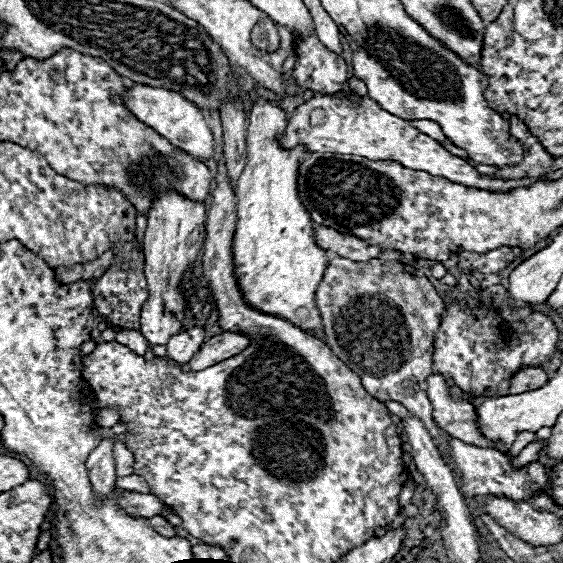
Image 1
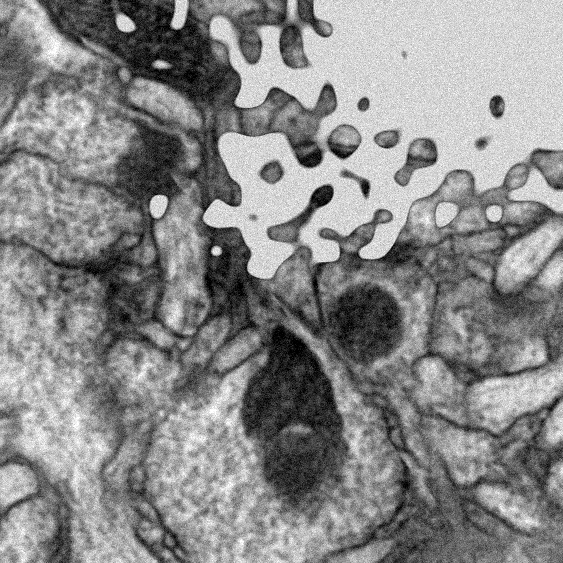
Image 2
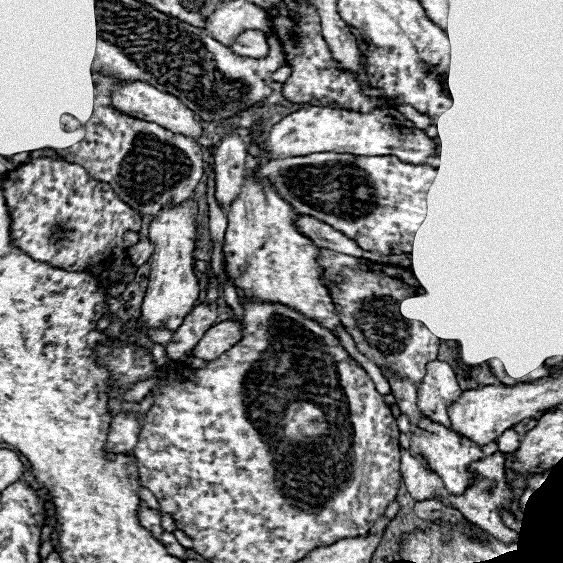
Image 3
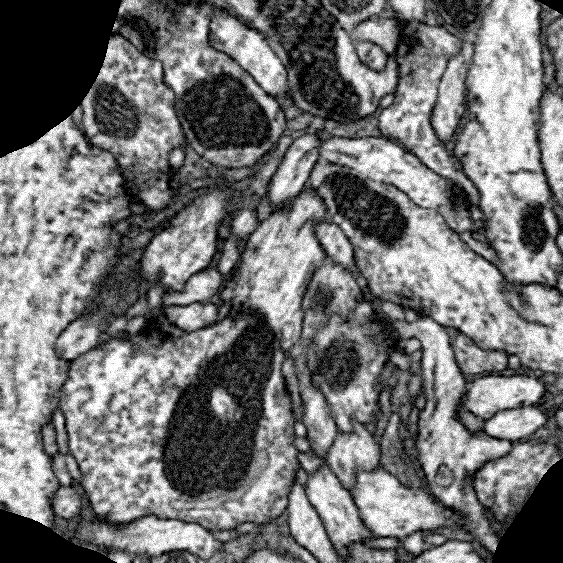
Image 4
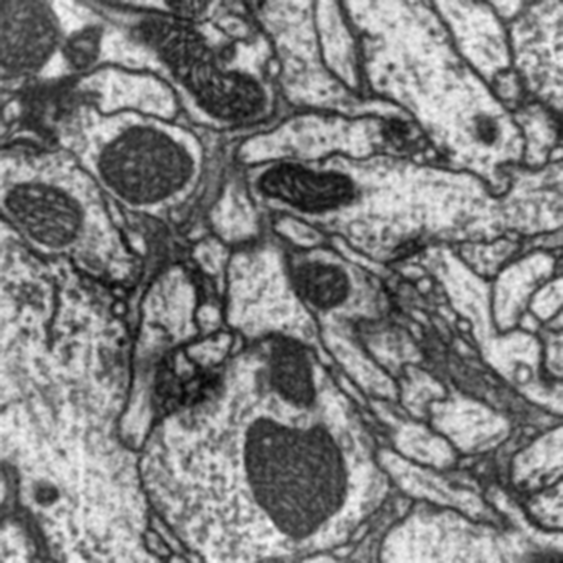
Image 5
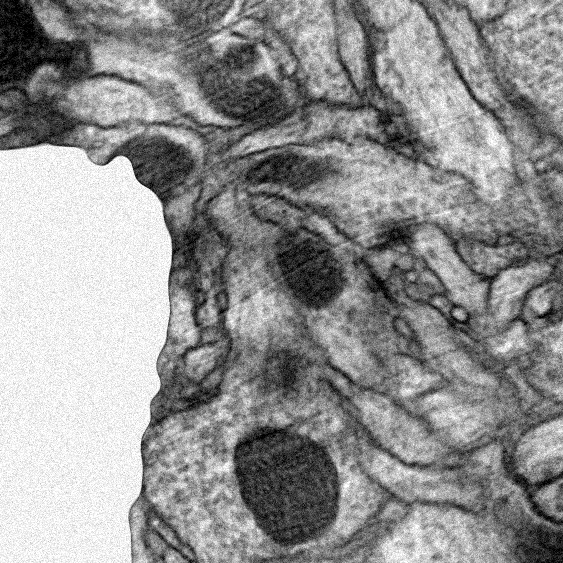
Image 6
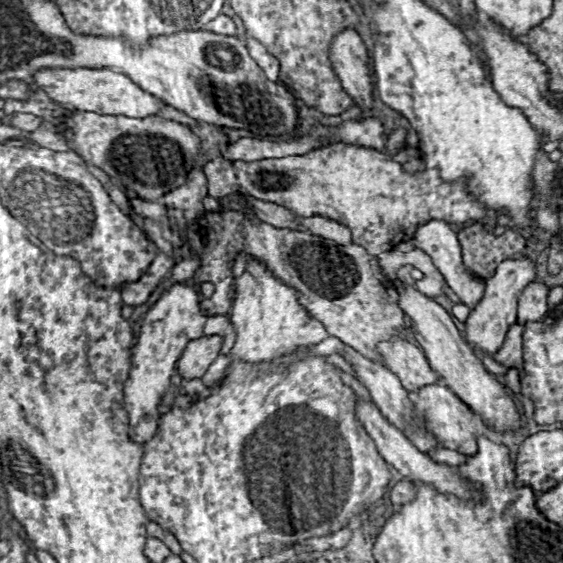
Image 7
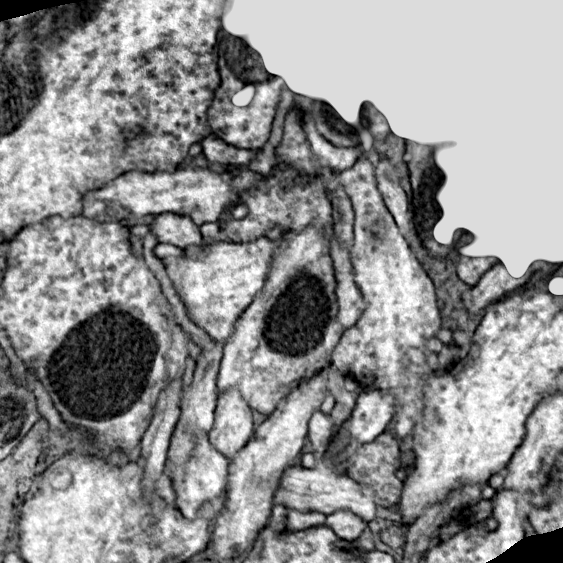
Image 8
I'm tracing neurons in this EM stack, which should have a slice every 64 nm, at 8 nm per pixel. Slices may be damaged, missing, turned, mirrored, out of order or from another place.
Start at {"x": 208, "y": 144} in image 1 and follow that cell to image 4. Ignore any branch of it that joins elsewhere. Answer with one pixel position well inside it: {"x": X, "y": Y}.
{"x": 247, "y": 48}

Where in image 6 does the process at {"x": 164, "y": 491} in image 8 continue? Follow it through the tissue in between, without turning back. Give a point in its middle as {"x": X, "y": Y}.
{"x": 457, "y": 460}

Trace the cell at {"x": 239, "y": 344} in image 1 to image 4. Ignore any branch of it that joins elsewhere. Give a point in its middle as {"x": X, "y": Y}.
{"x": 190, "y": 319}

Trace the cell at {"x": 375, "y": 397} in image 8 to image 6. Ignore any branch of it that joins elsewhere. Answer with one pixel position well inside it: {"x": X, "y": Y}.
{"x": 467, "y": 289}

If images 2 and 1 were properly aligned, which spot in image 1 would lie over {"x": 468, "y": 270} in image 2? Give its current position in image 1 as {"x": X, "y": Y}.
{"x": 473, "y": 292}

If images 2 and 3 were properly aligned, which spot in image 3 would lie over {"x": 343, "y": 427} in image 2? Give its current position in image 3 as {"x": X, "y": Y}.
{"x": 352, "y": 410}

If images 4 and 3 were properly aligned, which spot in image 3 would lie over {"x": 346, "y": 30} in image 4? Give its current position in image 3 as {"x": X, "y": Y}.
{"x": 208, "y": 32}

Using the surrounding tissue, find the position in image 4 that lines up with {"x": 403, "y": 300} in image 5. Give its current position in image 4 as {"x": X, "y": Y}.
{"x": 380, "y": 346}

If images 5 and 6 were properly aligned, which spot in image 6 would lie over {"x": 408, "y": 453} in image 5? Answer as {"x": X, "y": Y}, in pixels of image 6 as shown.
{"x": 406, "y": 456}

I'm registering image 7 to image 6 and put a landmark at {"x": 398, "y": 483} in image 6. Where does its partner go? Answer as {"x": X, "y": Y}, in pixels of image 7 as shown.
{"x": 411, "y": 467}

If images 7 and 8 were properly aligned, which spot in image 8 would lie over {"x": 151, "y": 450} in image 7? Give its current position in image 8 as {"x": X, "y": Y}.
{"x": 77, "y": 220}

